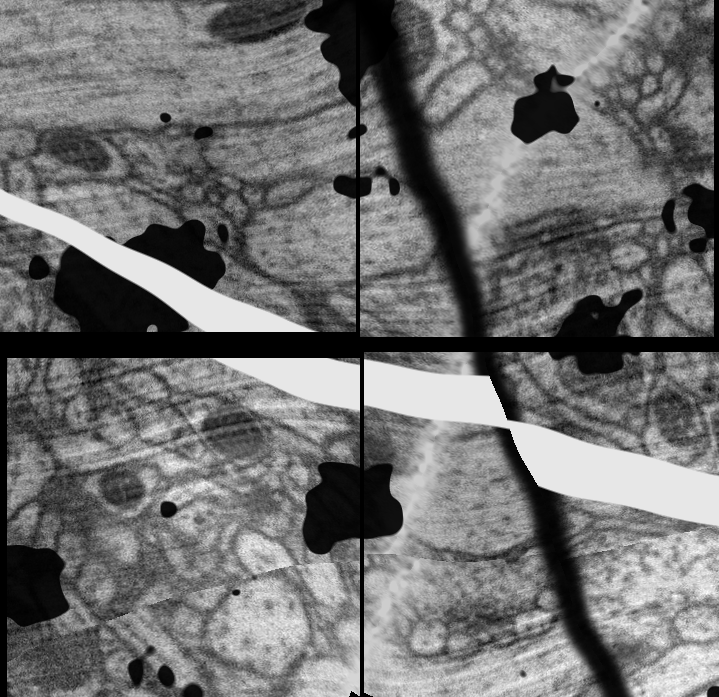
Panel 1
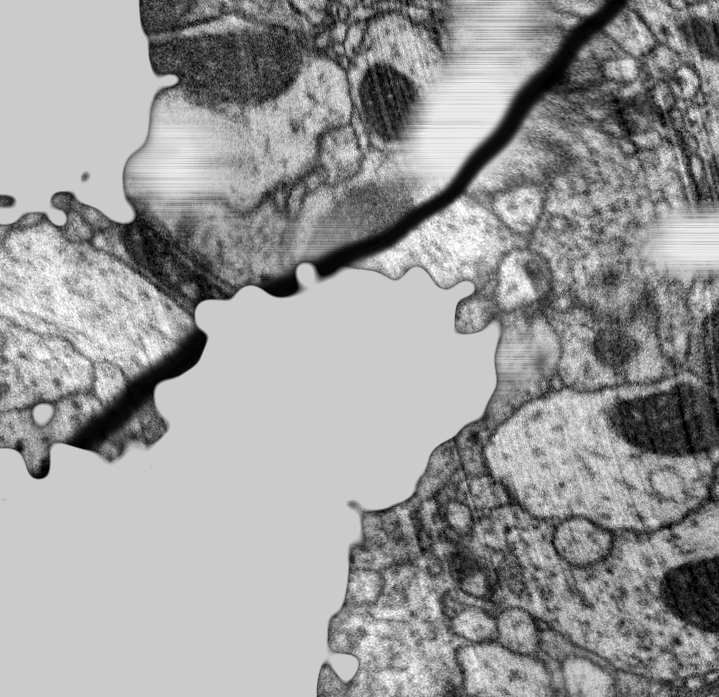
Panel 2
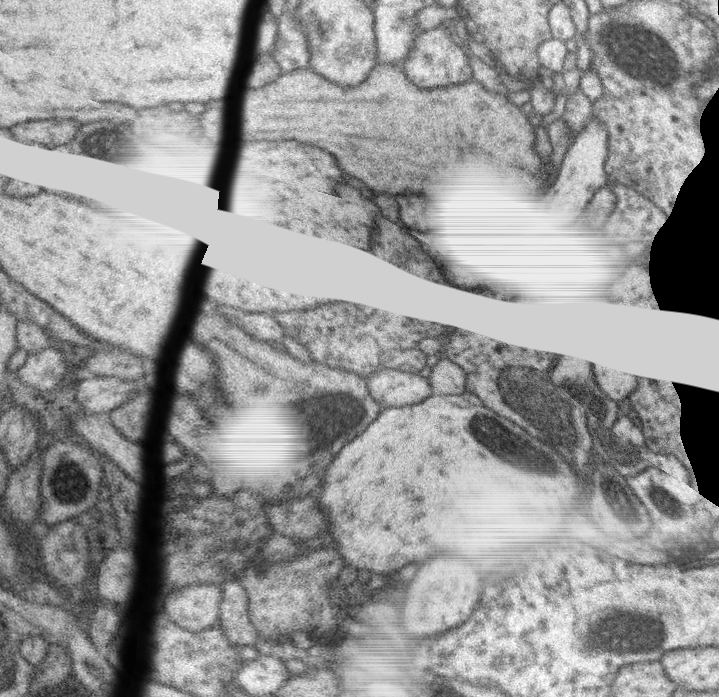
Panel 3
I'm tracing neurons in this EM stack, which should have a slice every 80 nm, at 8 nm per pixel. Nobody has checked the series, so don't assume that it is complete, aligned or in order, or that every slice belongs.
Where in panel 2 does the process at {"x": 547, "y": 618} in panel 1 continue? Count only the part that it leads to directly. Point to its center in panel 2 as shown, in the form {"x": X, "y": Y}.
{"x": 590, "y": 688}

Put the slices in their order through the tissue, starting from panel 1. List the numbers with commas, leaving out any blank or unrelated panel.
1, 3, 2

